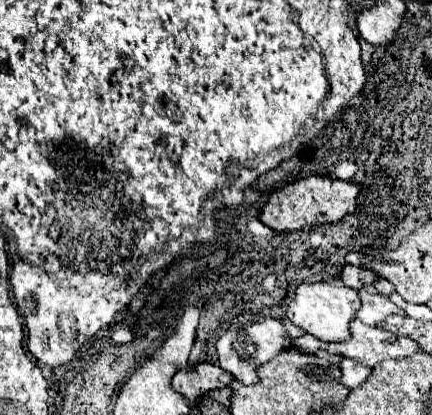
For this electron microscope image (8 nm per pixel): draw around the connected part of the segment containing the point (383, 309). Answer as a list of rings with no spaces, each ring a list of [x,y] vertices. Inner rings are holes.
[[[362,288],[360,300],[362,300],[362,308],[360,308],[360,312],[356,312],[356,316],[358,316],[358,320],[362,320],[368,326],[378,326],[382,320],[386,320],[392,314],[406,316],[404,310],[400,310],[390,298],[382,296],[382,294],[368,294]]]

